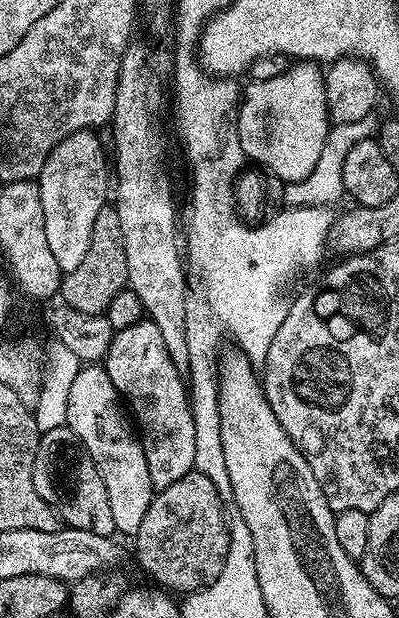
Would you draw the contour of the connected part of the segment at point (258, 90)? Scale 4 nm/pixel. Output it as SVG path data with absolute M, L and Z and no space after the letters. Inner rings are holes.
M298 61L285 70L279 70L276 77L250 81L247 84L238 104L238 136L247 160L251 164L259 163L254 164L259 168L267 167L265 170L281 179L283 184L295 183L308 177L308 173L316 169L316 161L324 149L324 141L332 126L324 97L326 81L323 68L313 61Z

